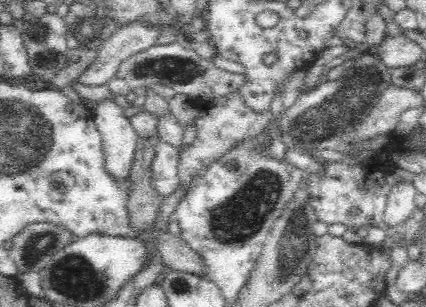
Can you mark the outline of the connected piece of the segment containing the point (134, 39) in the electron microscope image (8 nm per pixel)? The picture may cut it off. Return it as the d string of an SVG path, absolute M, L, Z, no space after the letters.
M135 22L123 25L97 49L92 63L80 74L77 82L87 86L105 84L118 71L119 65L129 56L147 50L160 36L155 27Z

